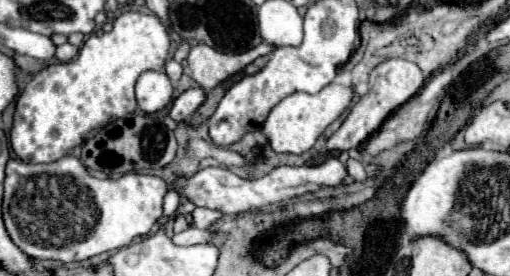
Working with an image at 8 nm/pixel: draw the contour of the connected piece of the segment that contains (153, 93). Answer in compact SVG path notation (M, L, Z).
M149 70L149 72L143 72L143 76L139 76L135 94L137 94L139 108L147 114L153 114L171 102L173 86L165 72Z

